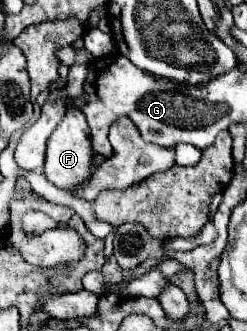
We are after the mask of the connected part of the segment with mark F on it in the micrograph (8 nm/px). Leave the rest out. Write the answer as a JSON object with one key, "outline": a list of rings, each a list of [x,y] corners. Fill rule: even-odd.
{"outline":[[[70,104],[66,110],[66,116],[62,118],[62,122],[58,124],[58,128],[52,132],[52,136],[48,140],[44,174],[54,186],[58,186],[62,190],[76,188],[78,184],[88,180],[88,176],[92,172],[92,154],[94,152],[92,152],[92,142],[90,142],[90,128],[84,118],[84,112],[78,106]]]}

